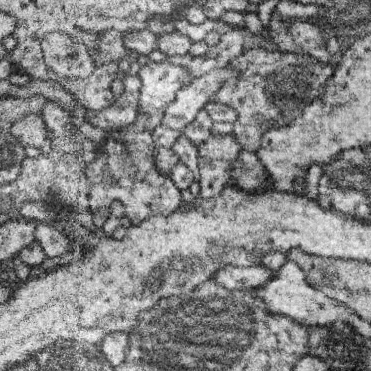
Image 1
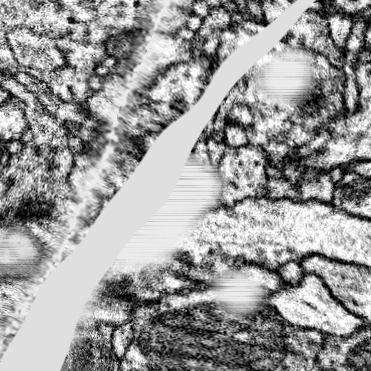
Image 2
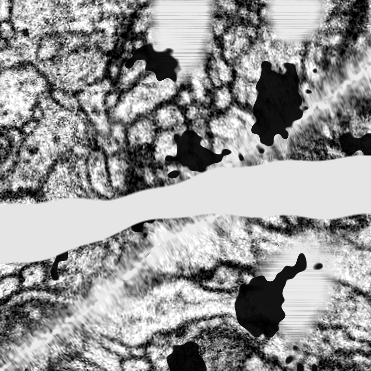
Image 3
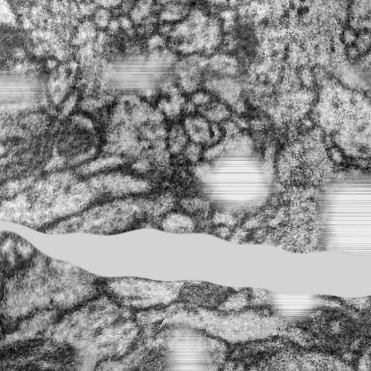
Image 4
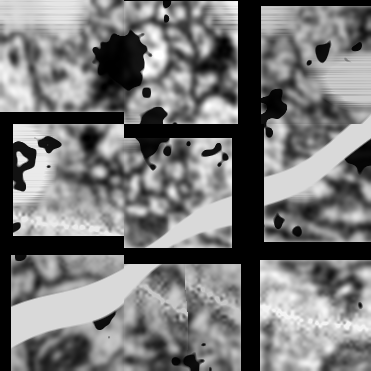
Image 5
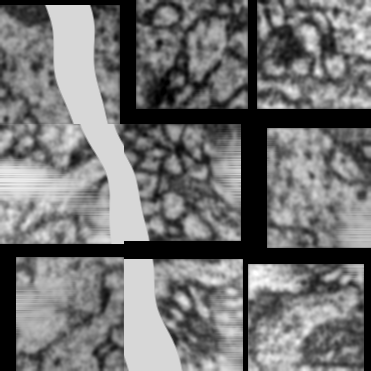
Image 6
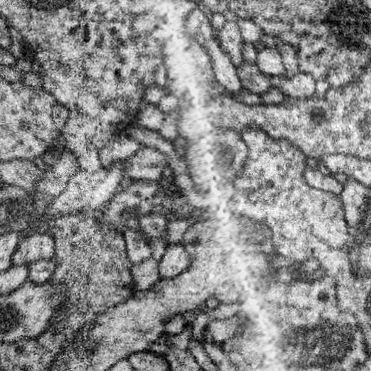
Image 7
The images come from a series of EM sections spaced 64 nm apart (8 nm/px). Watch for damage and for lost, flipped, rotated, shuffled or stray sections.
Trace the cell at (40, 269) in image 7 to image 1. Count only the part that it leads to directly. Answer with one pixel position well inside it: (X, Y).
(54, 244)

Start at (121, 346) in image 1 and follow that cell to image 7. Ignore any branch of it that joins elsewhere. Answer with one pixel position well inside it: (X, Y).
(151, 367)

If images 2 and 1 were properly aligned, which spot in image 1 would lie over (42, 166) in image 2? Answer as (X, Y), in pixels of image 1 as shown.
(60, 171)

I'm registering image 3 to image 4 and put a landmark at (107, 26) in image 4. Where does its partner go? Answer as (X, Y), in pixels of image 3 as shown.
(264, 27)

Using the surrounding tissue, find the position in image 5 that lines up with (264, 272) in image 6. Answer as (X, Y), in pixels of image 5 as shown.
(228, 284)

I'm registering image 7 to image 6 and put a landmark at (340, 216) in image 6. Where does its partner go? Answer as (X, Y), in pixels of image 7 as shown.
(298, 212)

